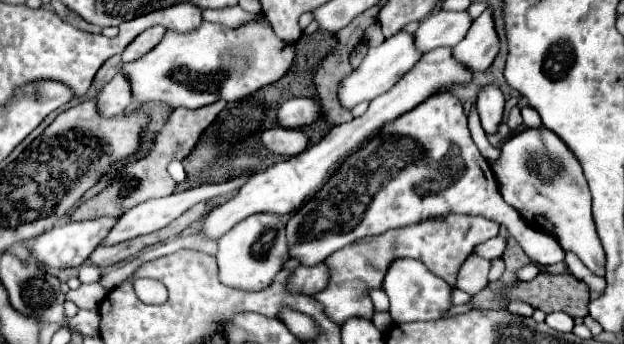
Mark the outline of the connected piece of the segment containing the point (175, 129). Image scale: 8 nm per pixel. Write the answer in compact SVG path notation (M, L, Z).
M217 101L199 109L175 109L169 117L169 121L163 125L163 129L157 133L153 147L149 151L147 157L143 159L135 159L129 161L125 165L125 171L121 171L121 177L115 177L111 185L107 185L101 193L97 193L91 199L81 199L77 207L73 207L69 211L69 215L65 219L69 221L85 221L85 219L97 219L97 217L121 217L123 213L127 213L129 209L133 209L135 205L155 199L155 197L165 197L171 195L175 189L175 181L169 177L167 173L167 165L173 159L185 159L191 149L197 145L201 133L213 123L213 119L219 115L219 111L225 107L225 101Z

